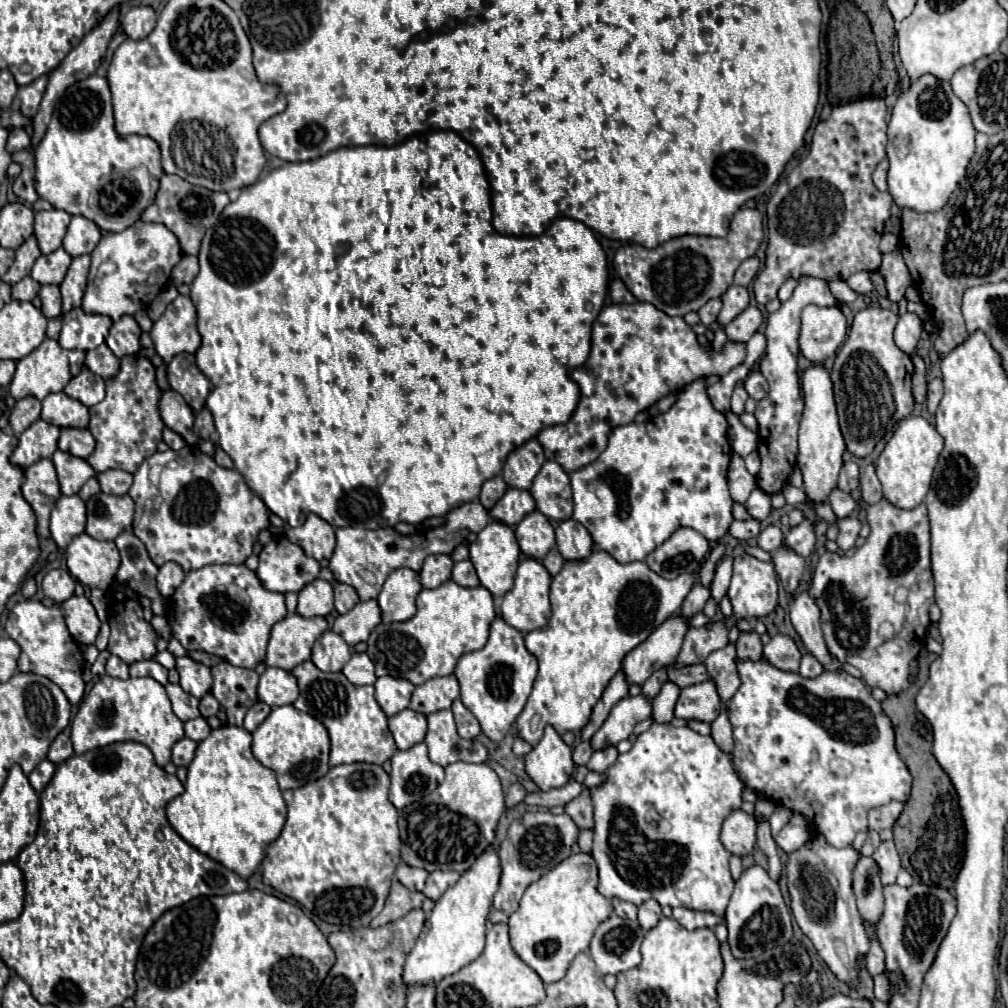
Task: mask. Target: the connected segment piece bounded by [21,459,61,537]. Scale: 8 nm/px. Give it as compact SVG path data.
M41 459L25 469L25 483L21 487L25 501L37 515L37 531L41 537L49 537L49 515L55 501L61 497L55 465L51 459Z

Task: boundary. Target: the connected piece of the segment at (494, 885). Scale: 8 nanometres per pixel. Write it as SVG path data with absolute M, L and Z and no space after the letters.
M487 847L483 857L479 857L479 861L475 861L475 865L435 903L403 967L403 983L407 989L415 985L435 985L483 953L485 921L495 889L499 889L499 857L495 847Z

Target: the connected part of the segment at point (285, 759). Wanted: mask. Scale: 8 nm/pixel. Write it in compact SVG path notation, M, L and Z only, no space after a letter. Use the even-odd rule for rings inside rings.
M293 705L275 707L269 717L251 733L251 751L257 761L277 773L281 791L295 789L305 783L317 781L329 771L329 735L321 721L295 709Z

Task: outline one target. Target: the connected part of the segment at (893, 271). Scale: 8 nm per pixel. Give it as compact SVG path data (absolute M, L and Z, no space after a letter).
M893 251L890 253L885 253L882 258L883 267L887 269L879 269L883 279L885 279L885 285L887 285L887 291L889 291L889 299L891 301L899 301L903 295L905 295L905 289L911 285L911 273L901 257L899 251Z

